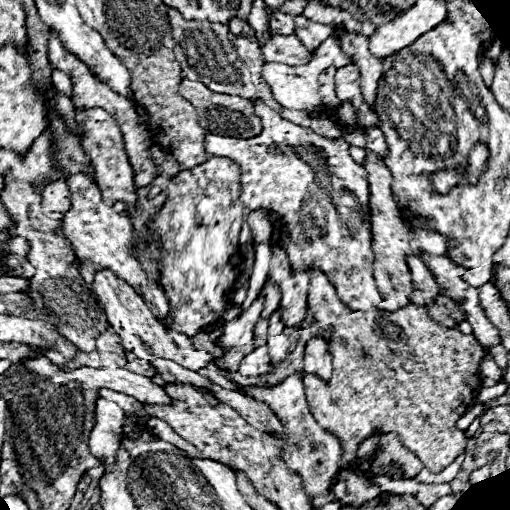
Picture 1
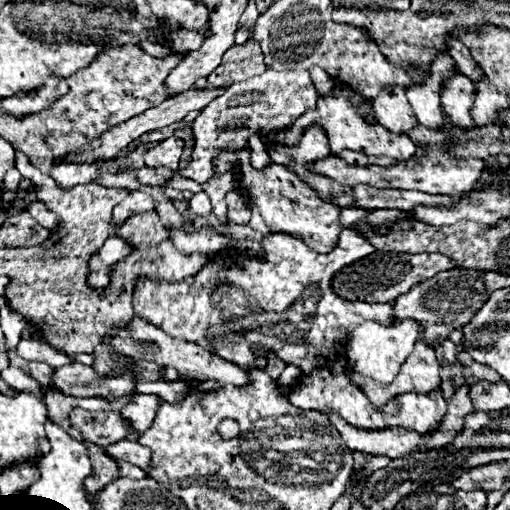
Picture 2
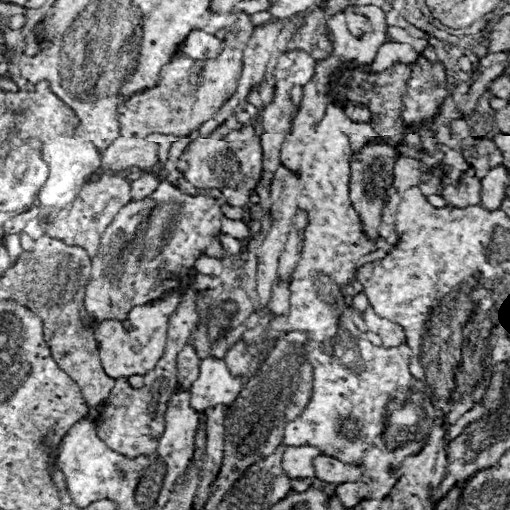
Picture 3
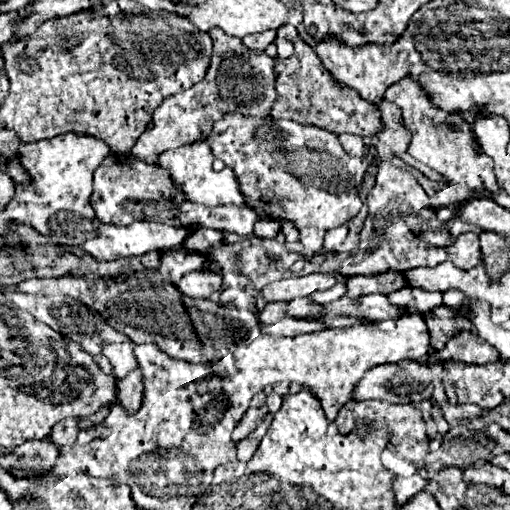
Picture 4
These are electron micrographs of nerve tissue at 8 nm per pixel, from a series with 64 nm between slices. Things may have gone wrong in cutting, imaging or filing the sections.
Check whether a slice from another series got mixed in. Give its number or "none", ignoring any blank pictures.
none

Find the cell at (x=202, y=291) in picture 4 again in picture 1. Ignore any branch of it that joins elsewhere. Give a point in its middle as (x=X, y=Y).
(x=199, y=233)

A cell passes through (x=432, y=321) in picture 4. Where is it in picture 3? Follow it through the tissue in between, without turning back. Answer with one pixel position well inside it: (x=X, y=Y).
(x=358, y=114)

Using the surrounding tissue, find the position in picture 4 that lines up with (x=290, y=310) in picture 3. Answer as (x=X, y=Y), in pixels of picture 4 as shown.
(x=271, y=317)

